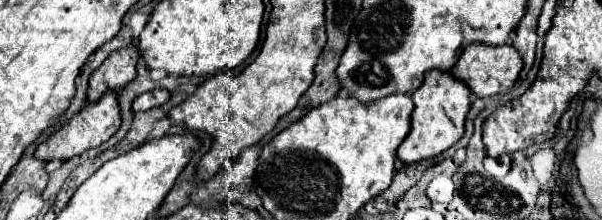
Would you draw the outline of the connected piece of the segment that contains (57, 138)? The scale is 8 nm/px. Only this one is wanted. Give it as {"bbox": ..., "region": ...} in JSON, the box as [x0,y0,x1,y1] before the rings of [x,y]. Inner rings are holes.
{"bbox":[35,93,121,161],"region":[[[107,93],[103,95],[97,103],[89,103],[85,105],[67,125],[63,125],[55,135],[51,135],[43,145],[37,147],[35,157],[41,161],[53,161],[53,159],[71,159],[75,155],[81,155],[87,149],[99,147],[101,143],[105,143],[121,125],[121,113],[119,113],[119,103],[117,103],[117,95],[115,93]]]}

